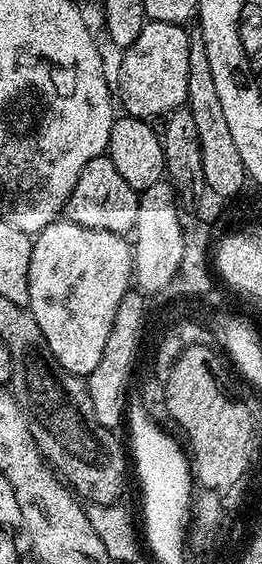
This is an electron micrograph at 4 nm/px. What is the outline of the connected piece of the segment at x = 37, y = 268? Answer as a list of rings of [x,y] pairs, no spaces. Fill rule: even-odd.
[[[54,221],[49,223],[43,230],[37,232],[33,240],[33,252],[31,253],[31,273],[29,274],[29,312],[35,317],[39,329],[43,329],[43,337],[59,365],[67,369],[73,375],[88,377],[99,365],[99,357],[103,357],[103,349],[107,345],[107,337],[111,337],[111,325],[115,325],[115,313],[123,301],[123,297],[129,293],[131,284],[134,282],[134,248],[125,235],[116,235],[110,231],[99,229],[87,229],[83,225],[75,225],[68,221]]]

